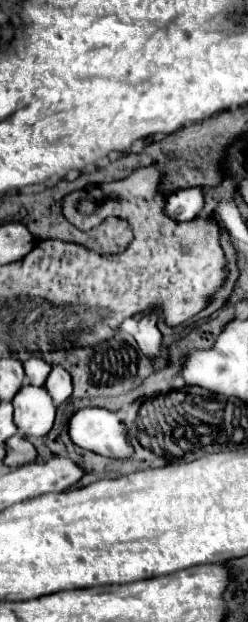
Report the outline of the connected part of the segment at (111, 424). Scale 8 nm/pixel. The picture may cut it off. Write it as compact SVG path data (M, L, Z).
M82 408L78 412L74 412L68 418L68 436L70 440L80 446L86 448L90 452L108 456L108 458L128 458L132 454L132 446L128 444L126 438L126 428L122 424L122 420L118 416L108 414L104 408Z

